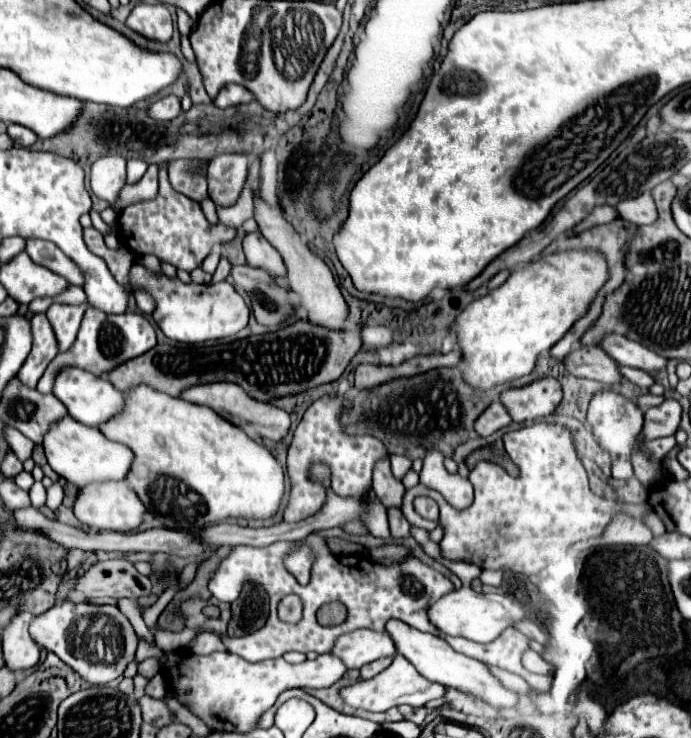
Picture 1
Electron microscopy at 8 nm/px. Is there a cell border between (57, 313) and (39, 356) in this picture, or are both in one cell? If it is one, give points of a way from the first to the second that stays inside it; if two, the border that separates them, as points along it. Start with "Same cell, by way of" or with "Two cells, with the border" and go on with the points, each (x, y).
Two cells, with the border (46, 313), (46, 316), (50, 321), (50, 326), (52, 327), (52, 330), (54, 331), (56, 337), (58, 354)

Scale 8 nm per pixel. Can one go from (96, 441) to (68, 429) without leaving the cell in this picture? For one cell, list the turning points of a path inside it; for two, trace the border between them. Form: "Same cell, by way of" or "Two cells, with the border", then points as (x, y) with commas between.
Same cell, by way of (82, 433)

